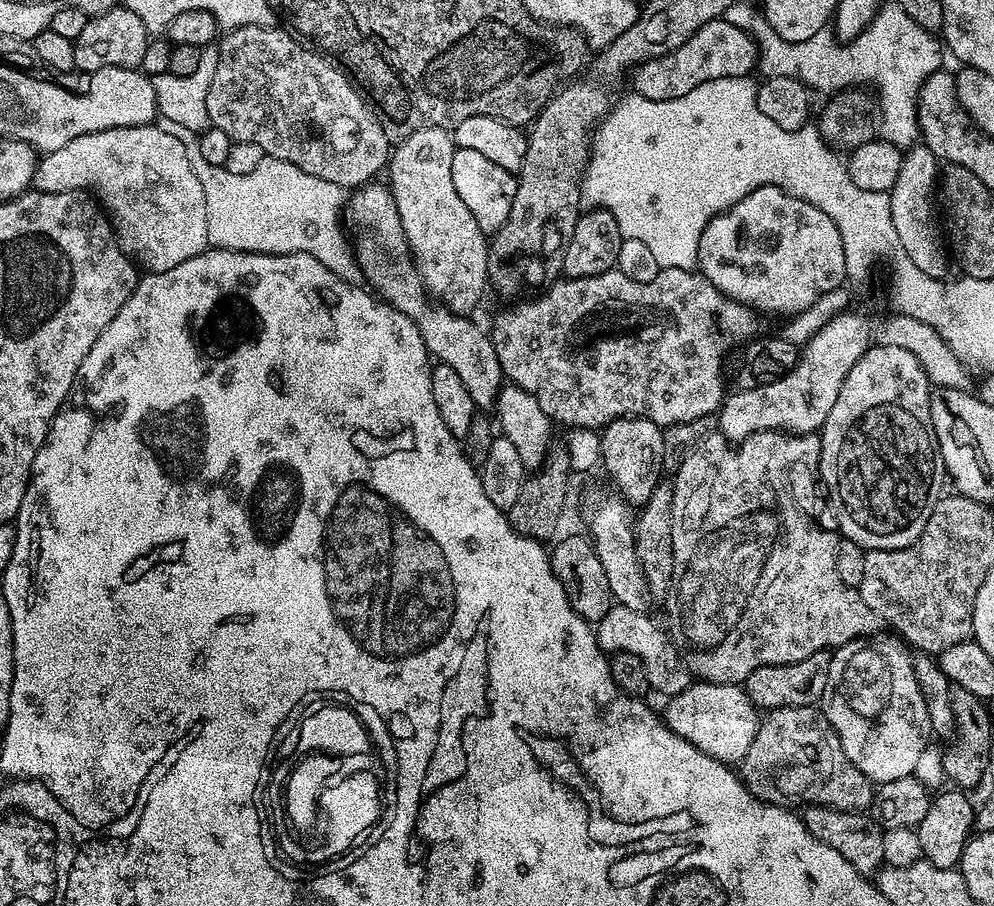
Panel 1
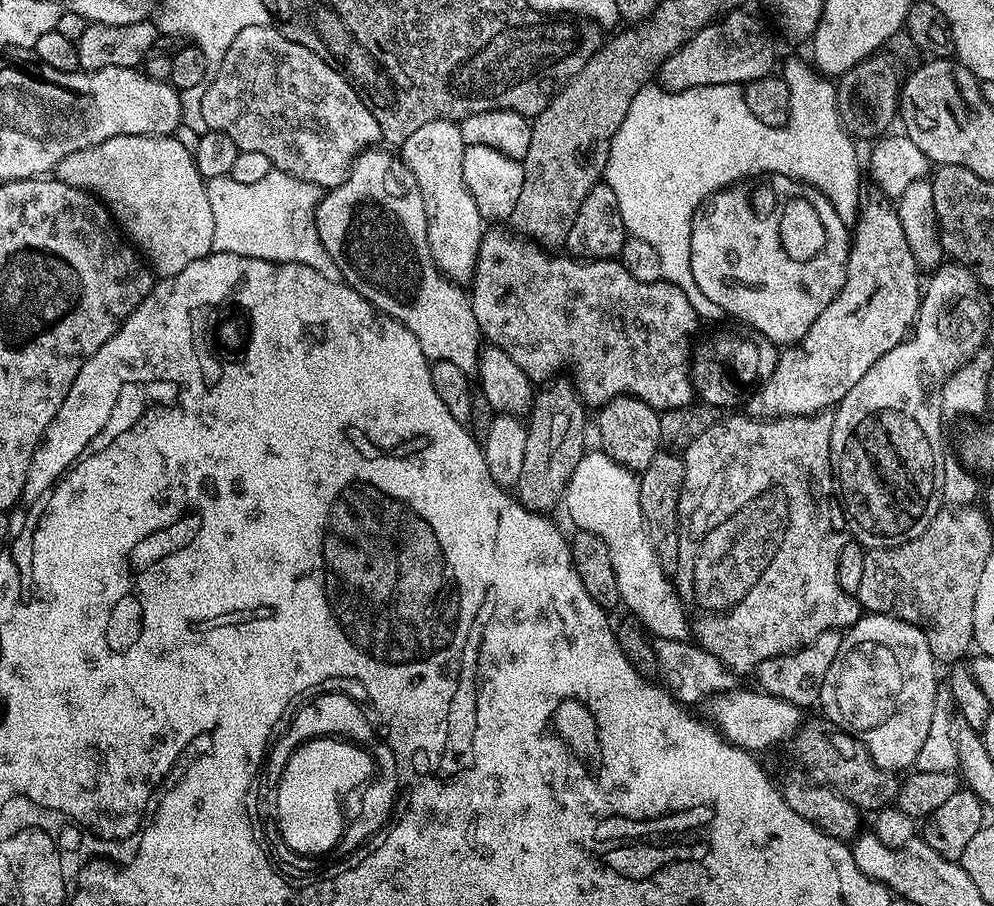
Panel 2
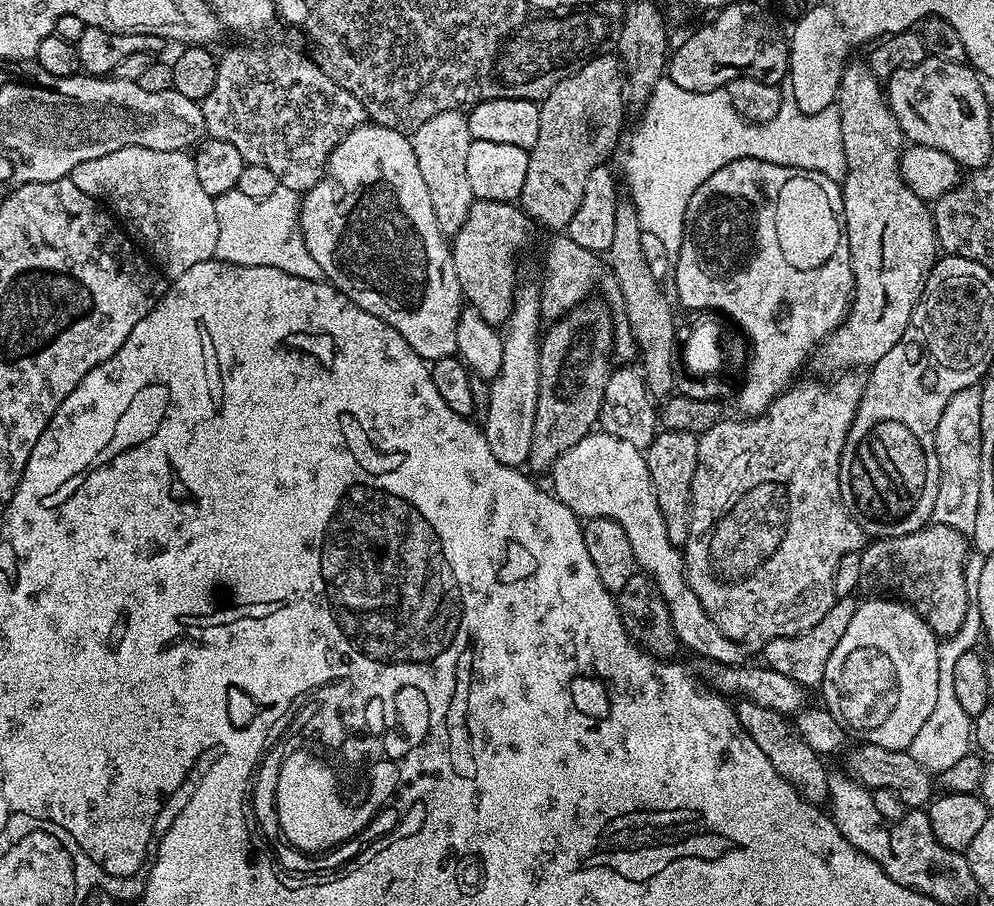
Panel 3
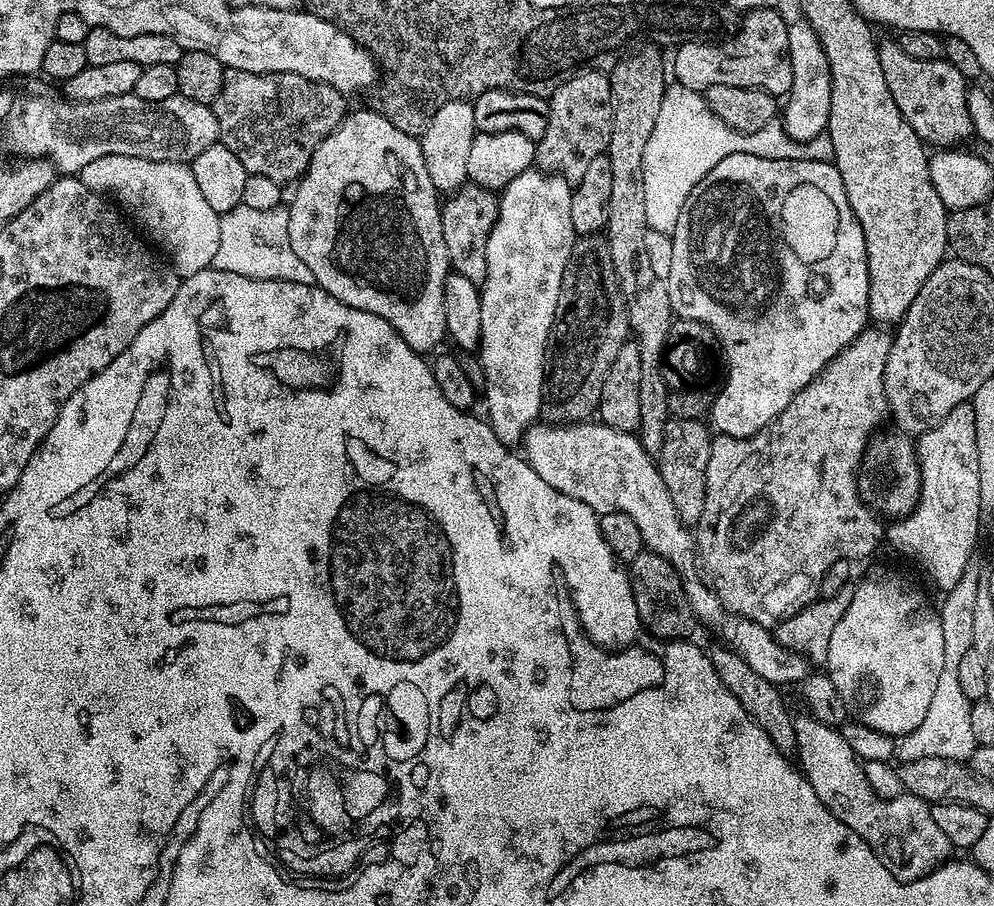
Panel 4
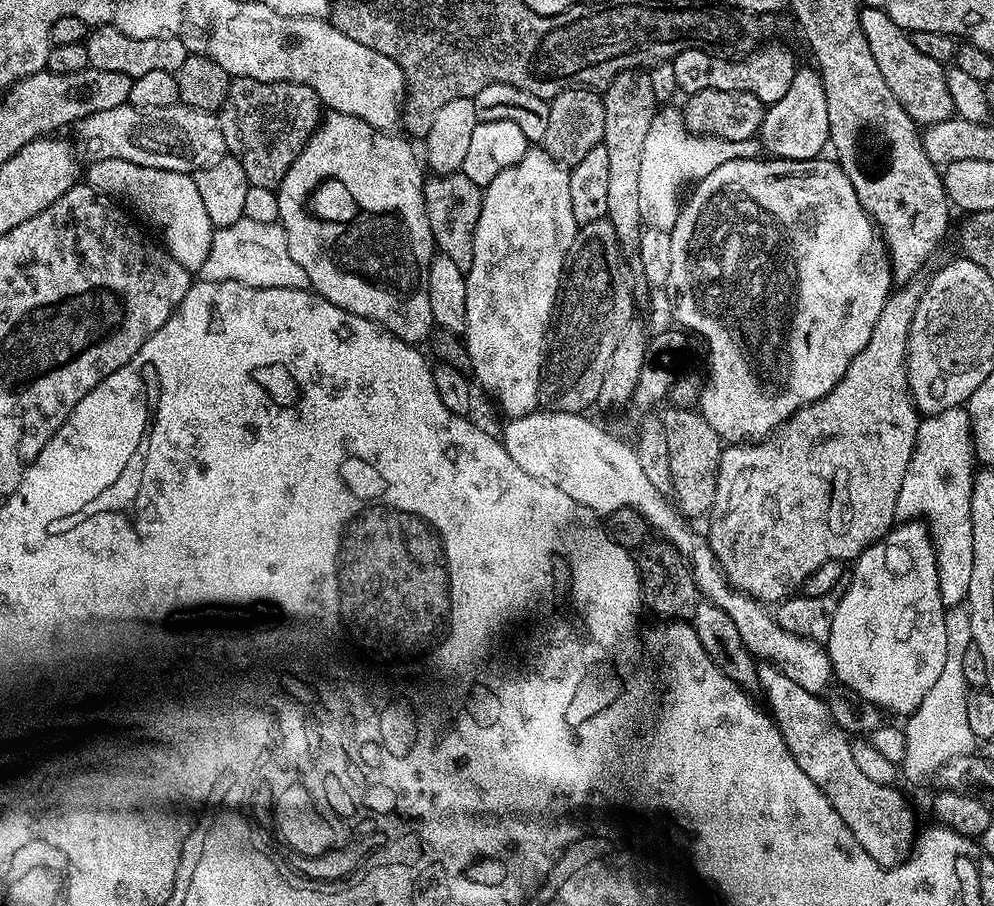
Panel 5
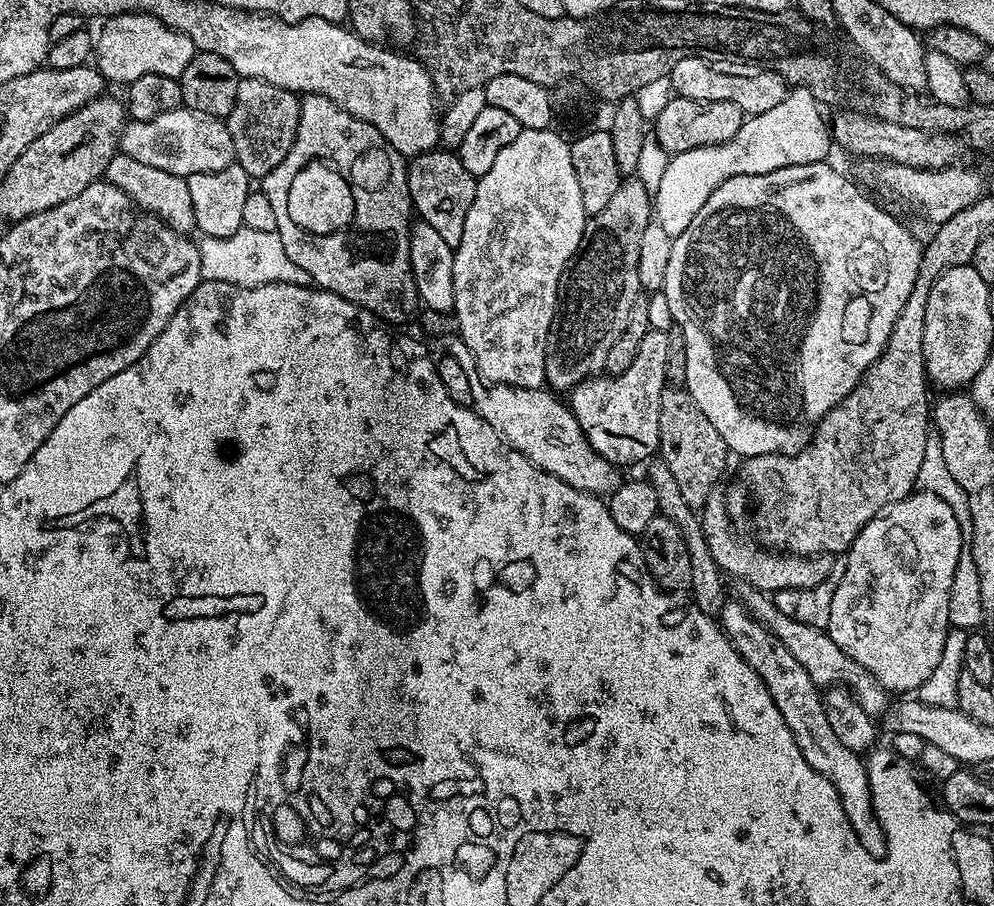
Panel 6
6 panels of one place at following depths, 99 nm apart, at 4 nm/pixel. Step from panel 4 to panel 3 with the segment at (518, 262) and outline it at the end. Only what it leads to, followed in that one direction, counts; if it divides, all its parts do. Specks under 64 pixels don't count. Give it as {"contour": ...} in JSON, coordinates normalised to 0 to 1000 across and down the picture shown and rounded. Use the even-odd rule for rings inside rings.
{"contour":[[[538,321],[527,322],[518,330],[513,348],[509,353],[509,363],[505,374],[505,408],[494,421],[495,438],[493,439],[492,460],[485,469],[493,501],[514,517],[530,513],[533,501],[533,488],[537,477],[537,453],[541,435],[543,416],[543,381],[539,360],[543,357],[543,340]]]}

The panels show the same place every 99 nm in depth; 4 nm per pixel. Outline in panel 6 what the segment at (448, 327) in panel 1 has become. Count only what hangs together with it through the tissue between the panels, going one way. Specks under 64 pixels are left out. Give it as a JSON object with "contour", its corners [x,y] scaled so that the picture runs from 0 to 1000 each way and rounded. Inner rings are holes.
{"contour":[[[307,105],[302,111],[300,143],[296,157],[292,161],[292,170],[288,170],[288,174],[284,174],[284,179],[280,179],[280,183],[276,183],[276,188],[272,188],[272,192],[265,194],[264,210],[268,214],[268,219],[272,219],[272,227],[280,240],[280,249],[277,255],[284,263],[284,272],[288,272],[288,281],[296,289],[300,289],[300,294],[304,294],[304,298],[308,298],[308,302],[312,302],[317,317],[340,325],[344,329],[372,342],[380,352],[394,360],[402,360],[398,358],[406,358],[414,348],[415,350],[420,348],[424,334],[412,294],[410,258],[416,246],[416,231],[410,209],[410,183],[405,170],[396,166],[396,161],[392,161],[392,157],[388,157],[388,152],[384,152],[384,148],[380,148],[380,143],[376,143],[376,139],[356,130],[351,124],[340,118],[332,108]]]}

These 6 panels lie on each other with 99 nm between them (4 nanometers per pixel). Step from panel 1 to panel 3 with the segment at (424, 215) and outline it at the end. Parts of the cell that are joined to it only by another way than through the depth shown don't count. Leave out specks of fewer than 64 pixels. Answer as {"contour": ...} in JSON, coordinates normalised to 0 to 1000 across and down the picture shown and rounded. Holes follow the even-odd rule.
{"contour":[[[446,124],[422,137],[412,150],[419,182],[421,188],[425,188],[425,201],[429,201],[437,236],[447,254],[458,254],[465,249],[477,220],[469,196],[465,163],[459,160],[459,146],[466,147],[469,137],[466,131],[459,130],[456,125]]]}

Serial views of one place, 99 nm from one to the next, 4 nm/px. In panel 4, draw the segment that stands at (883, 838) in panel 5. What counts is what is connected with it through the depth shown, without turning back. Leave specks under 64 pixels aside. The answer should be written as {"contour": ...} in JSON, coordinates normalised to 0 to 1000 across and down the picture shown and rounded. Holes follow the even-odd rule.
{"contour":[[[816,788],[802,789],[798,794],[801,811],[800,833],[805,834],[803,847],[819,868],[819,876],[891,956],[899,969],[910,974],[923,971],[945,958],[959,944],[958,930],[948,921],[940,908],[938,889],[923,879],[907,877],[903,881],[888,883],[875,872],[875,863],[869,853],[869,845],[855,828],[848,807],[838,800],[828,799]]]}

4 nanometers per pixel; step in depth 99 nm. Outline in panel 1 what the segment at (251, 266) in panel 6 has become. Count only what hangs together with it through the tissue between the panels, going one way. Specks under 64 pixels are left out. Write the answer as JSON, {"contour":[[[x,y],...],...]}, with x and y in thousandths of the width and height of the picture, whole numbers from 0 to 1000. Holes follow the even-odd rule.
{"contour":[[[267,172],[252,192],[231,192],[225,184],[211,183],[211,179],[196,178],[199,201],[203,201],[203,214],[207,214],[207,258],[215,274],[230,274],[236,278],[271,278],[272,280],[312,280],[320,285],[328,298],[340,302],[350,313],[367,312],[364,298],[358,288],[354,270],[348,264],[344,251],[344,235],[348,224],[348,209],[336,201],[324,201],[308,188],[300,188],[292,179],[284,179],[275,172]]]}

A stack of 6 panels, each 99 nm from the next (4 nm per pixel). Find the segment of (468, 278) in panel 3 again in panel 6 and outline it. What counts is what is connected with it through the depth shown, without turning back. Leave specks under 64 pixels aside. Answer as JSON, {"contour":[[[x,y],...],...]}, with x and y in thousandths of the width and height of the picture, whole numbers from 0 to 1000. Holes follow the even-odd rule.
{"contour":[[[436,166],[415,172],[409,178],[410,209],[418,237],[424,244],[437,249],[437,255],[450,269],[458,272],[465,263],[465,249],[469,247],[469,236],[477,223],[480,195],[465,183],[462,171],[455,166]]]}

